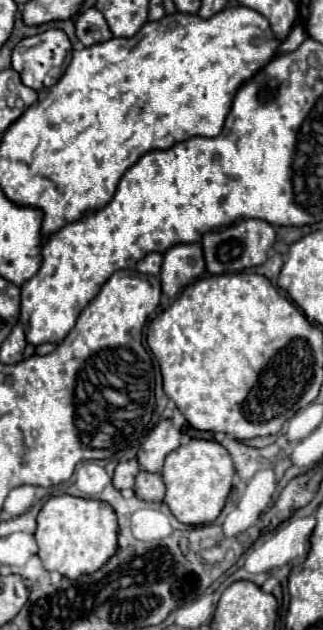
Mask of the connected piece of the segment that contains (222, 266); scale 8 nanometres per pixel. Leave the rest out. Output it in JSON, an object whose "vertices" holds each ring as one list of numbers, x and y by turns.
{"vertices":[[244,219,236,225,226,227,224,231,206,233,202,237,202,251,206,259,208,273,238,273,248,267,262,265,268,259,268,251,272,249,276,233,270,223,260,219]]}

